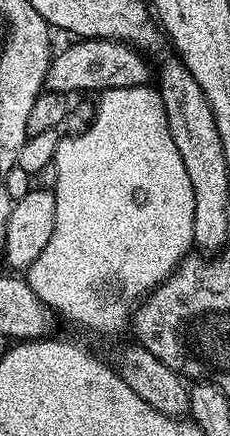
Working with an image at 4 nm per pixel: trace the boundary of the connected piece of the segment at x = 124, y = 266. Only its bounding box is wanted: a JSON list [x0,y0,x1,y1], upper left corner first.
[24,86,194,330]

